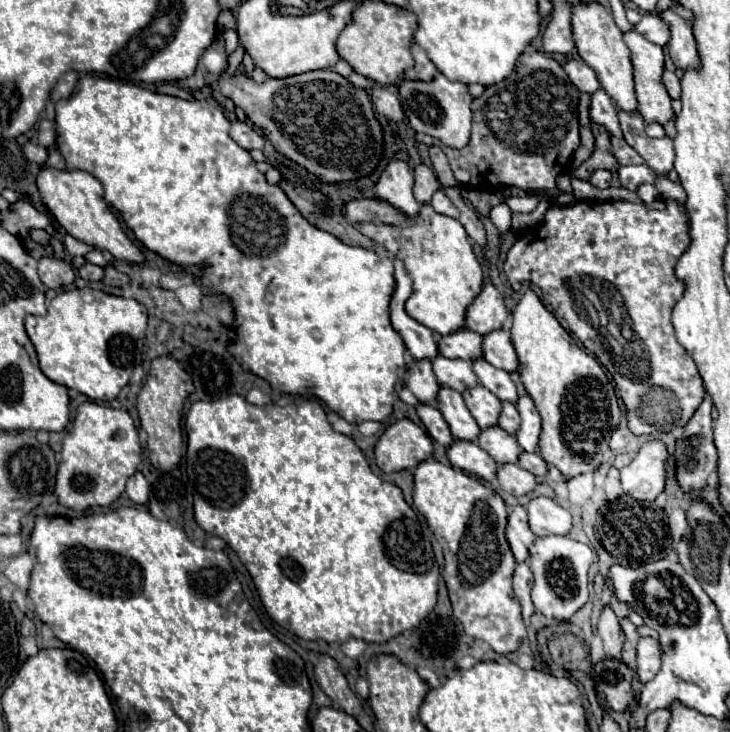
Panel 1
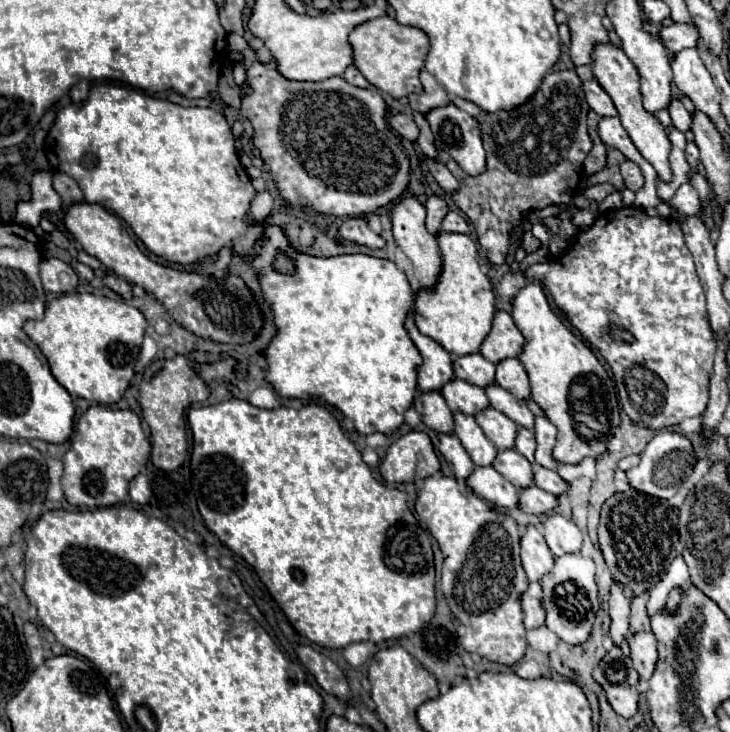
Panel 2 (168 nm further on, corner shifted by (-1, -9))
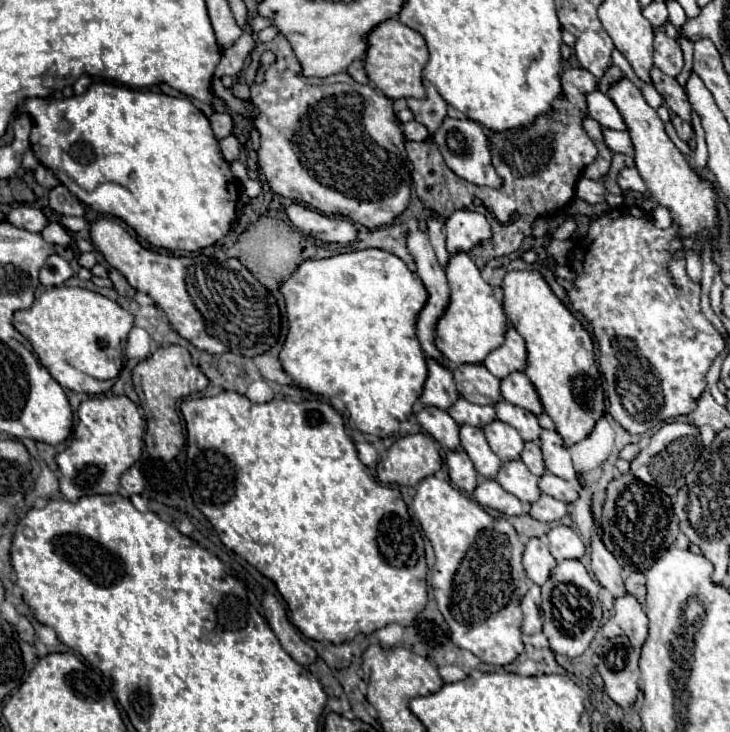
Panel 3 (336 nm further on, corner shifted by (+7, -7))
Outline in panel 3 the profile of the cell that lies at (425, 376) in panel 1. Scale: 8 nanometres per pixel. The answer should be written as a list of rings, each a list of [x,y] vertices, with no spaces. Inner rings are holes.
[[[422,408],[416,412],[416,418],[420,426],[436,438],[444,448],[448,450],[458,450],[460,448],[460,426],[450,418],[448,412],[444,410],[434,410],[434,408]]]

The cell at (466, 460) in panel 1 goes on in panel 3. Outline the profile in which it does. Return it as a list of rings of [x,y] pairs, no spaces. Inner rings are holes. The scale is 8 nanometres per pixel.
[[[480,478],[478,488],[474,490],[474,498],[490,510],[498,510],[506,516],[520,516],[524,514],[524,504],[514,498],[512,494],[508,494],[496,480],[490,482],[488,478]]]

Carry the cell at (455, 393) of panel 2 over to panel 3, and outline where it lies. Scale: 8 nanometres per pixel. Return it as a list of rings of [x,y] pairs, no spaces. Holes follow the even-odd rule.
[[[460,398],[450,410],[448,414],[458,422],[458,424],[470,424],[476,428],[484,428],[486,424],[496,420],[496,410],[494,406],[478,406],[472,404],[464,398]]]

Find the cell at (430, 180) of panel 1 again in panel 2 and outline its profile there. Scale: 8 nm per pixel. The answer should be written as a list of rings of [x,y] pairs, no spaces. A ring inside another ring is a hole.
[[[428,196],[424,206],[426,206],[426,228],[430,234],[438,234],[442,216],[448,212],[448,204],[440,196]]]

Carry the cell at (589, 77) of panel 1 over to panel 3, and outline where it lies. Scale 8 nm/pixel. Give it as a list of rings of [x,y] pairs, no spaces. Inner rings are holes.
[[[600,90],[590,94],[590,98],[588,98],[588,112],[590,112],[588,116],[594,118],[602,128],[628,130],[624,120],[622,120],[622,114],[614,106],[614,102],[606,94],[602,94]]]

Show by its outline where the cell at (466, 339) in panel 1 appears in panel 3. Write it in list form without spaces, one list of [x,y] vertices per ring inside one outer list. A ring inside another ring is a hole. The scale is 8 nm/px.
[[[458,366],[454,368],[454,382],[462,398],[474,404],[498,404],[502,400],[500,380],[492,376],[486,366]]]

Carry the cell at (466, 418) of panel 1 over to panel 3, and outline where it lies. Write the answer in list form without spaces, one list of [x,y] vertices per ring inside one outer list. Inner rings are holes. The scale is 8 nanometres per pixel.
[[[460,426],[460,440],[462,440],[462,448],[474,462],[476,472],[488,480],[496,480],[502,460],[488,446],[484,432],[474,426]]]

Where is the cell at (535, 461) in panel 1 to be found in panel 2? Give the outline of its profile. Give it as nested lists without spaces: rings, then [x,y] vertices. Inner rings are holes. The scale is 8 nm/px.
[[[536,466],[534,468],[534,484],[554,496],[560,496],[566,492],[568,484],[554,472],[554,470],[548,470],[548,468],[542,468],[542,466]]]

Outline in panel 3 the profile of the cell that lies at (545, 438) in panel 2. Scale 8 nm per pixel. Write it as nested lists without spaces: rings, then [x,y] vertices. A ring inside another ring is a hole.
[[[544,430],[542,438],[540,438],[540,448],[542,448],[544,464],[546,464],[548,472],[552,472],[568,482],[576,480],[576,470],[572,464],[570,450],[564,446],[564,440],[558,432]]]

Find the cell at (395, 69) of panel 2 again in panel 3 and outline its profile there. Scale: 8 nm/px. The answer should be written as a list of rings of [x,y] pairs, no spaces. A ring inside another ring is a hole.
[[[390,18],[374,28],[368,36],[368,52],[364,56],[364,68],[368,78],[380,88],[388,98],[426,98],[422,86],[422,68],[428,62],[426,40],[412,28],[404,26],[398,18]]]

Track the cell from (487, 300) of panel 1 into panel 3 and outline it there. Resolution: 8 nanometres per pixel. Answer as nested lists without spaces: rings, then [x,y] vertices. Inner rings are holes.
[[[508,328],[506,332],[506,342],[494,350],[484,362],[484,366],[496,376],[496,378],[506,378],[512,372],[524,372],[526,370],[526,346],[524,338],[514,330]]]

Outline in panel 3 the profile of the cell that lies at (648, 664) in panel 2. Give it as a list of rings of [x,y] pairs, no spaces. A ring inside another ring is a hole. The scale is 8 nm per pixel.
[[[624,594],[622,598],[616,598],[612,606],[612,618],[622,628],[622,632],[630,638],[632,646],[640,648],[648,634],[648,618],[638,598],[632,594]]]

